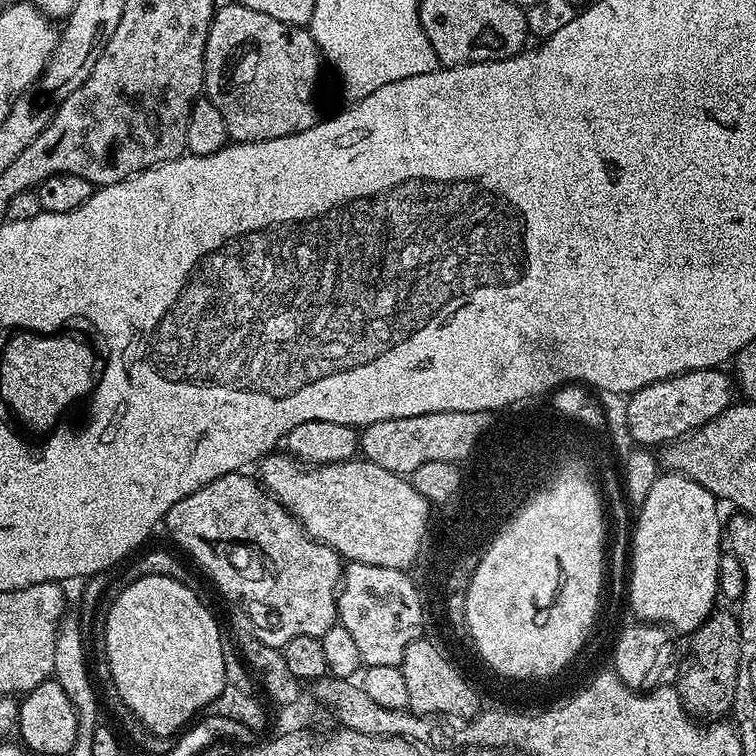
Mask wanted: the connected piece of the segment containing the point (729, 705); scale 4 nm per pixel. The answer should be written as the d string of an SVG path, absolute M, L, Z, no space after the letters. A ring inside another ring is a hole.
M714 610L710 615L701 622L698 627L696 627L695 632L691 633L690 640L692 640L692 660L696 664L692 664L688 668L688 673L681 675L678 680L678 691L680 694L680 701L684 703L684 708L689 712L689 714L697 714L696 712L701 712L702 715L708 716L704 718L724 718L724 716L733 711L734 705L736 703L736 683L738 682L738 666L740 665L740 621L738 619L737 613L732 612L720 612L721 610Z

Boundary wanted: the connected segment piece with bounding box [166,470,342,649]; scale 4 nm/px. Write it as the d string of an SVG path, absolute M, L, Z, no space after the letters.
M247 471L231 472L206 486L194 490L182 502L174 502L166 517L172 540L188 552L188 556L204 568L216 583L216 588L228 600L237 600L259 632L266 646L283 649L296 635L320 637L338 623L336 594L342 579L342 557L309 534L300 521L294 519L266 491L259 479L248 477Z

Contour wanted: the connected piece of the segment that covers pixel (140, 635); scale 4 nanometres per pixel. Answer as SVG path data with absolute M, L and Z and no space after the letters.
M174 577L139 578L122 590L105 618L103 638L108 656L107 675L112 675L112 684L121 702L133 712L128 711L135 723L140 723L145 733L153 737L175 737L193 719L191 716L195 712L203 713L208 703L218 698L226 687L224 675L228 672L228 664L224 661L220 624L200 601L199 594L186 584L183 579Z

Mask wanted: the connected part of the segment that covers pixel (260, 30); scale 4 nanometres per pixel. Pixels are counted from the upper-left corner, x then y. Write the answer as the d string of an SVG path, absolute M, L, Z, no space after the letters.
M242 2L221 3L206 38L204 92L206 99L218 106L235 143L286 138L310 130L321 119L316 105L320 64L321 50L307 27L278 22Z

